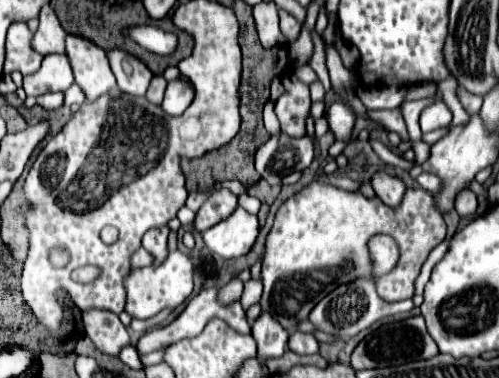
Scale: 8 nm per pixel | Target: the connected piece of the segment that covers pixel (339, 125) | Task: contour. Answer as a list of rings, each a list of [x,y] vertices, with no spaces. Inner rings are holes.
[[[332,103],[326,111],[326,119],[328,119],[328,129],[334,133],[336,141],[346,141],[346,143],[352,141],[356,113],[348,105]]]

